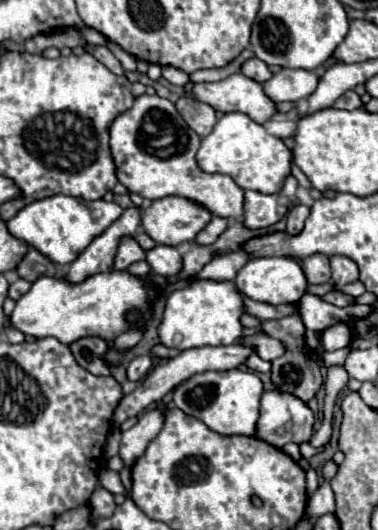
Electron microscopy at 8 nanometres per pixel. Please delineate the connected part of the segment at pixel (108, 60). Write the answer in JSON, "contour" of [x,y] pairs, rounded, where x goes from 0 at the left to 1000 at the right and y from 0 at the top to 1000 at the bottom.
{"contour":[[[228,83],[228,98],[243,102],[259,117],[270,117],[286,132],[296,132],[302,140],[328,140],[323,121],[307,113],[307,106],[280,91],[280,87],[249,87],[249,83]]]}

